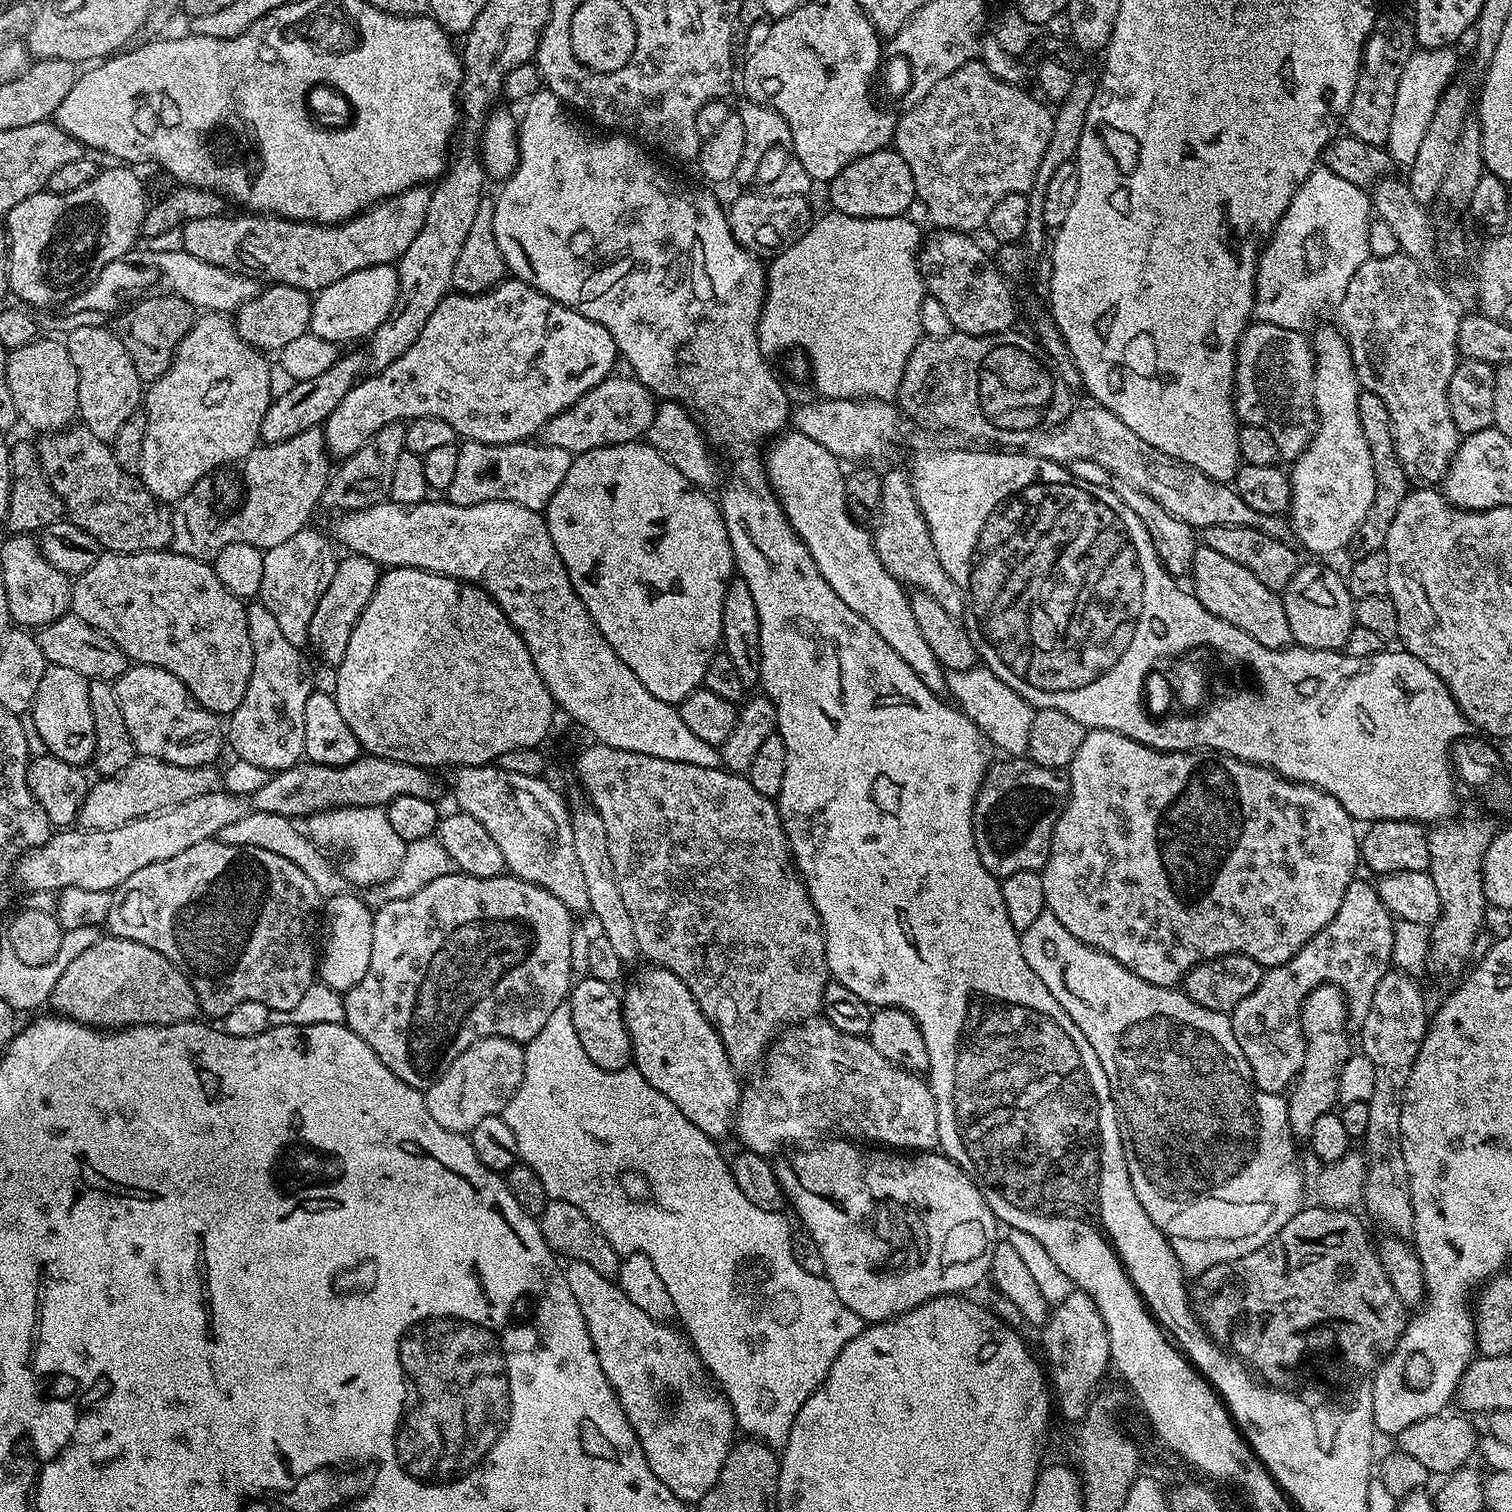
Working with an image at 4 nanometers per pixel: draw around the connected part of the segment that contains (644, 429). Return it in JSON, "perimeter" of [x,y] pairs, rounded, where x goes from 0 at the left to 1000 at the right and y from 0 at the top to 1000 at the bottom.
{"perimeter":[[[405,247],[385,261],[382,266],[364,276],[358,286],[359,293],[372,295],[372,298],[379,300],[407,294],[417,294],[429,286],[430,279],[433,279],[435,267],[435,263],[431,261],[429,257],[425,255],[423,251],[415,247]]]}

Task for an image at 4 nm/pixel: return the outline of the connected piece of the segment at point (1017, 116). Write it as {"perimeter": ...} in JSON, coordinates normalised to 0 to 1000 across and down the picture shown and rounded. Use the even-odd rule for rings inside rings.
{"perimeter":[[[647,39],[642,40],[623,52],[609,69],[600,72],[593,80],[592,100],[602,110],[608,134],[611,134],[614,144],[622,152],[645,154],[645,151],[653,149],[655,139],[665,128],[681,128],[694,93],[697,74],[690,65],[685,63],[653,63],[653,53],[653,44]]]}

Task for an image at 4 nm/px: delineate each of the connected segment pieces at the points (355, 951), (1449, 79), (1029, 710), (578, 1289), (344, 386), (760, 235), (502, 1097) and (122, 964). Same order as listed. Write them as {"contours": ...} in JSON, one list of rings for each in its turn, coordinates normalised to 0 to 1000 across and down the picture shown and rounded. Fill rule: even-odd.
{"contours":[[[[228,589],[216,593],[213,598],[214,606],[214,627],[210,630],[210,648],[224,657],[231,656],[242,644],[242,639],[245,639],[245,623],[247,623],[247,601],[240,592],[235,593],[235,589]]],[[[962,31],[939,32],[934,35],[930,41],[927,52],[925,54],[925,60],[922,65],[922,75],[919,81],[917,99],[924,106],[933,107],[935,102],[938,102],[938,97],[940,95],[940,89],[943,89],[943,83],[948,75],[950,69],[956,58],[961,55],[963,48]]],[[[646,440],[636,444],[627,444],[626,458],[630,460],[632,468],[638,471],[647,480],[657,495],[662,495],[667,501],[677,501],[681,493],[681,478],[684,478],[684,468],[673,456],[668,456],[663,448],[660,448],[655,442]]],[[[382,833],[375,837],[373,845],[380,855],[380,861],[382,861],[382,866],[385,866],[385,872],[388,872],[388,880],[390,882],[390,888],[393,888],[398,907],[410,925],[411,933],[427,962],[430,972],[433,972],[436,979],[443,983],[450,992],[462,993],[470,985],[472,980],[475,980],[480,962],[485,954],[485,937],[481,925],[476,920],[468,919],[469,913],[454,883],[450,880],[446,881],[444,875],[433,873],[430,872],[430,869],[422,866],[422,864],[414,858],[409,849],[398,845],[396,840]]],[[[240,232],[233,233],[231,235],[226,235],[221,239],[221,242],[210,247],[210,250],[196,251],[190,255],[193,257],[189,257],[186,262],[185,260],[178,267],[176,276],[173,276],[173,292],[176,294],[183,294],[194,290],[194,287],[200,287],[206,283],[212,283],[221,271],[221,269],[224,269],[224,266],[229,263],[229,261],[235,255],[235,252],[241,248],[241,241],[242,243],[242,235]]],[[[495,127],[493,130],[488,130],[484,136],[482,134],[480,138],[483,152],[494,167],[503,168],[503,166],[505,166],[513,168],[528,160],[528,157],[530,157],[530,155],[533,155],[533,152],[536,151],[538,141],[534,136],[534,129],[513,130],[502,128]]],[[[322,685],[313,689],[311,694],[306,694],[280,722],[282,734],[287,742],[298,749],[311,750],[319,739],[331,737],[347,712],[347,694],[345,688],[334,685]]],[[[73,618],[67,618],[62,626],[59,626],[53,633],[46,636],[46,639],[44,639],[41,647],[38,647],[36,651],[32,664],[35,670],[42,672],[43,675],[67,681],[89,680],[91,677],[124,677],[133,671],[128,652],[126,652],[123,644],[120,644],[112,634],[107,634],[104,628],[99,628],[99,626],[94,626],[94,623],[86,623]]]]}

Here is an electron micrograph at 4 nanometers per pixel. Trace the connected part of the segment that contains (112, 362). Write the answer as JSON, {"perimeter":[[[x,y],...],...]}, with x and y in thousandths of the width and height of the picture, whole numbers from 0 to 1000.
{"perimeter":[[[53,213],[46,219],[44,227],[46,231],[46,237],[49,237],[49,242],[52,245],[52,275],[55,282],[60,284],[60,287],[68,291],[74,292],[75,287],[81,282],[86,274],[91,272],[94,267],[94,252],[91,245],[89,245],[89,239],[86,239],[86,234],[83,234],[83,229],[77,222],[73,216],[65,217],[63,213]]]}

